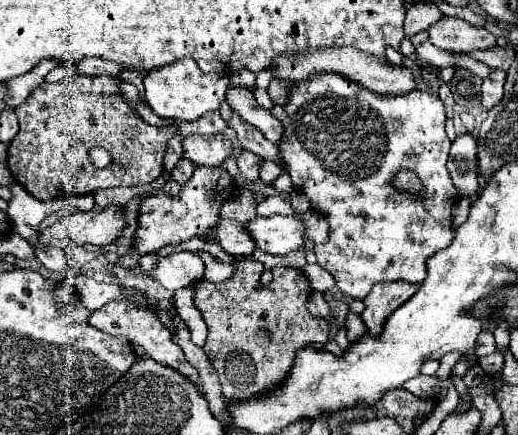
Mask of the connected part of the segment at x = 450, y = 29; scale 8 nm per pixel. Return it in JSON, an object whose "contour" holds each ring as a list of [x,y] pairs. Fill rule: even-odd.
{"contour":[[[442,17],[430,29],[430,43],[444,51],[456,53],[472,53],[492,49],[496,45],[496,37],[488,33],[484,27],[476,27],[456,17]]]}

